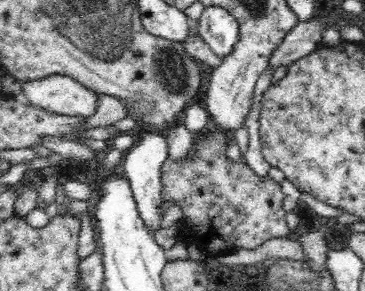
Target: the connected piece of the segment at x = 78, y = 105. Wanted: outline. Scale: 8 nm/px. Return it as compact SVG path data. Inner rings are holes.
M55 74L42 80L19 81L22 91L21 100L37 108L43 108L51 114L81 116L88 118L95 113L97 107L97 93L79 83L75 78Z

